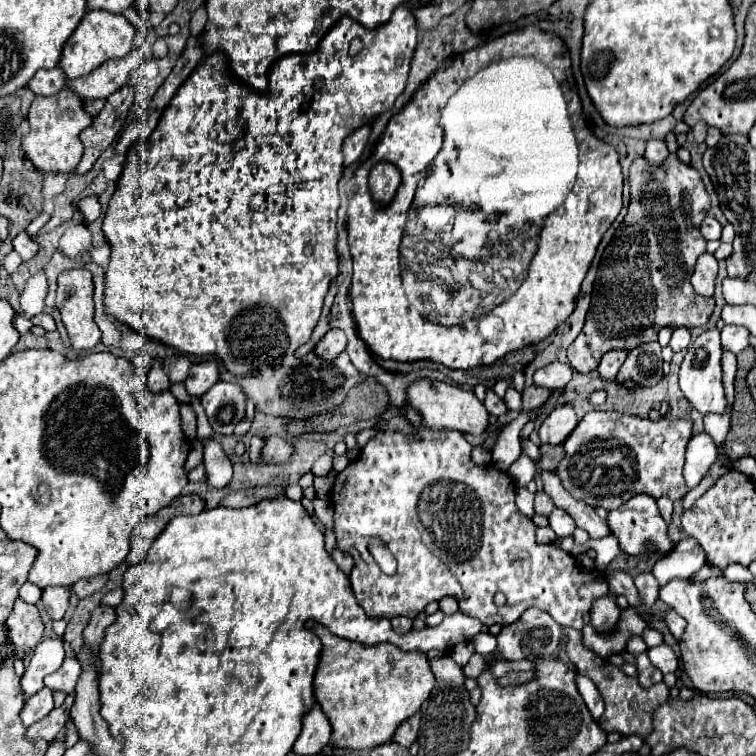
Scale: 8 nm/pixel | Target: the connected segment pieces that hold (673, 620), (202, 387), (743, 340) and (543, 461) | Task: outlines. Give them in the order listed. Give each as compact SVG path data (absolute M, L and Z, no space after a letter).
M669 611L669 613L667 613L667 625L669 625L669 631L673 633L673 637L675 637L675 639L681 639L681 635L683 635L683 631L685 631L685 621L683 621L683 617L681 617L679 613L675 613L675 611Z
M203 361L195 363L189 369L189 377L185 379L185 387L189 395L201 397L205 391L209 391L219 381L219 367L217 361Z
M725 325L725 331L721 331L721 345L723 349L737 355L749 345L749 331L745 327Z
M539 445L539 451L541 451L541 459L539 459L541 469L555 471L559 461L563 459L563 447L561 445Z

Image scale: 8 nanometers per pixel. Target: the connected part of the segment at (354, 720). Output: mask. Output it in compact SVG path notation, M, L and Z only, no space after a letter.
M323 625L317 627L323 643L319 665L313 677L315 701L331 721L331 745L351 751L371 751L393 739L397 727L419 711L435 687L425 653L401 651L397 645L379 643L373 647L335 637Z

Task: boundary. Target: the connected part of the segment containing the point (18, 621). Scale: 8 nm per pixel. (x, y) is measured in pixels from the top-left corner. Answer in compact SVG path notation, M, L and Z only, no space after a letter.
M17 599L11 611L11 617L7 619L7 629L9 629L9 639L13 641L17 655L25 657L41 641L45 627L41 623L37 607L27 605L25 601Z

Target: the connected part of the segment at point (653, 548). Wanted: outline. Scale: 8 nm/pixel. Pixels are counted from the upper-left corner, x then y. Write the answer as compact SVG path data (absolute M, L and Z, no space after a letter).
M647 495L631 497L619 509L609 511L607 521L609 521L611 533L619 541L619 547L623 551L627 551L629 555L637 555L641 559L659 559L673 549L673 545L667 539L667 525L659 515L659 509L657 509L657 503L653 497L647 497Z

